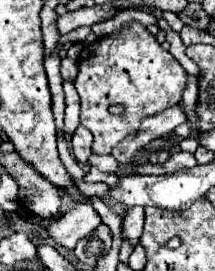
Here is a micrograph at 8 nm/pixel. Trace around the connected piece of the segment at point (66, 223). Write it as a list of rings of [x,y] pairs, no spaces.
[[[73,205],[67,213],[49,223],[47,233],[55,243],[71,251],[75,243],[93,233],[93,229],[97,229],[99,223],[101,217],[91,205]]]

